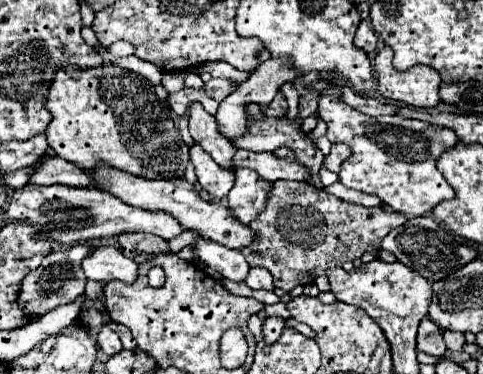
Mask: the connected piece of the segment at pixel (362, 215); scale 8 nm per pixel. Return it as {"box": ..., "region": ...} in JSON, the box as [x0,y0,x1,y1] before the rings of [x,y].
{"box":[242,180,406,292],"region":[[[280,180],[274,182],[266,210],[250,222],[258,238],[242,254],[250,266],[266,268],[274,278],[274,286],[290,292],[296,286],[312,284],[334,266],[354,262],[364,252],[380,252],[384,236],[406,220],[406,214],[388,208],[364,208],[344,202],[310,182]]]}

